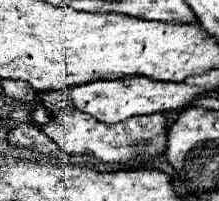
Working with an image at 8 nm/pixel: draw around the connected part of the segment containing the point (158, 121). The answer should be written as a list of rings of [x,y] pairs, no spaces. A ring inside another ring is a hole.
[[[64,109],[62,113],[50,113],[50,121],[42,125],[42,131],[68,155],[94,155],[104,163],[120,163],[128,167],[140,167],[152,163],[166,153],[168,135],[166,113],[152,113],[144,117],[130,117],[116,125],[104,125],[88,113],[76,109]]]

